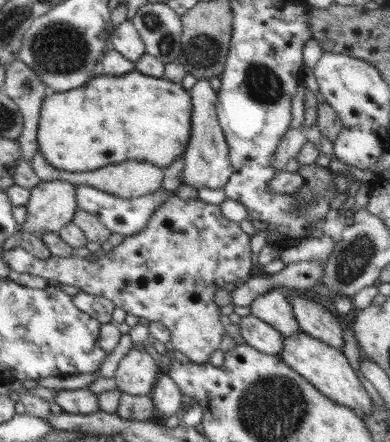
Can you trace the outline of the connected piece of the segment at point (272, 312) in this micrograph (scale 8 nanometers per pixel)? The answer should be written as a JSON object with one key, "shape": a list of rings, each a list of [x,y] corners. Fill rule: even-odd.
{"shape":[[[270,290],[264,295],[258,295],[250,305],[254,317],[269,323],[283,336],[291,336],[302,332],[294,314],[287,293],[280,290]]]}

